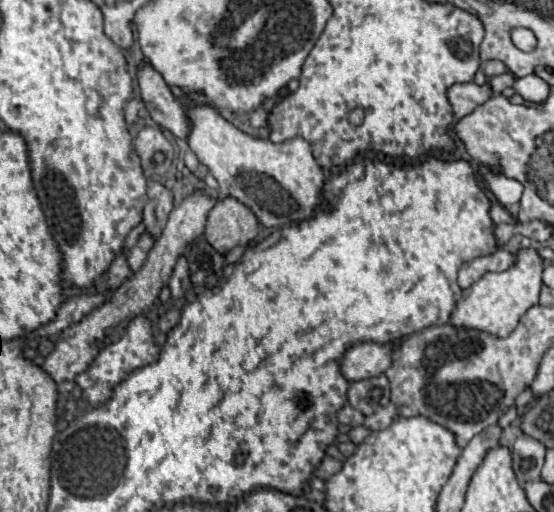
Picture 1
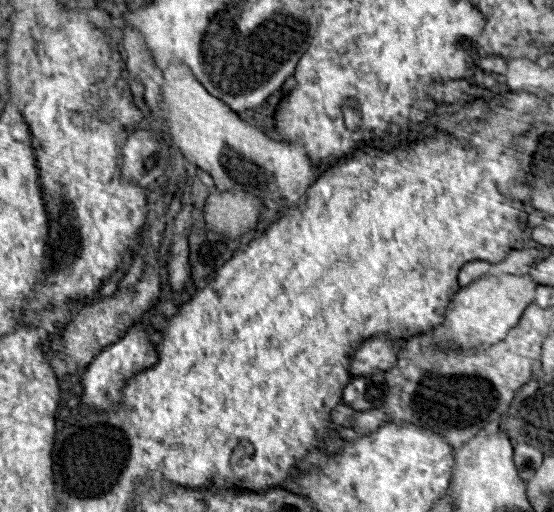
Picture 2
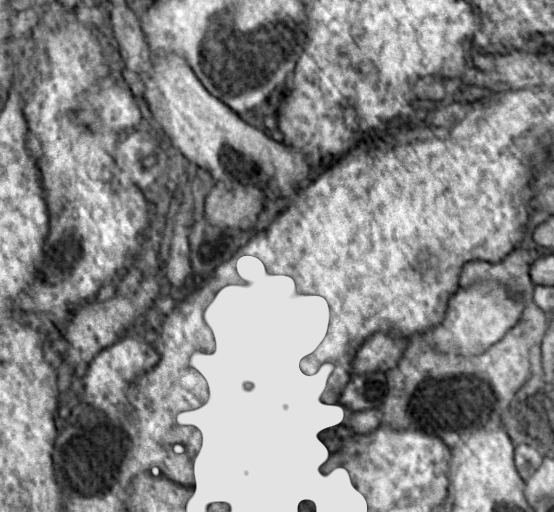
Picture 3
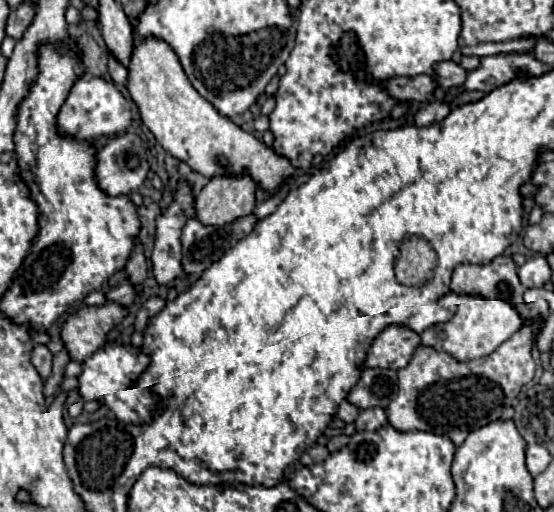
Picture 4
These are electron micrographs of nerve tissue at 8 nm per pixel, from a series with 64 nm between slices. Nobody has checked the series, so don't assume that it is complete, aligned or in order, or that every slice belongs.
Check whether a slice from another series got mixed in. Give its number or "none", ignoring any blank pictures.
none

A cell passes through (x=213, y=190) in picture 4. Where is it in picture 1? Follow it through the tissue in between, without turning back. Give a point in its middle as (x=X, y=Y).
(x=230, y=223)

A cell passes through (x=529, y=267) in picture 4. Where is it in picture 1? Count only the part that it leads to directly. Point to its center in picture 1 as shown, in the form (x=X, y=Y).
(x=553, y=277)

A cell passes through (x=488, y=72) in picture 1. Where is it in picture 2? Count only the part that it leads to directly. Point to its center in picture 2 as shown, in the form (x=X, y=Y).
(x=494, y=65)

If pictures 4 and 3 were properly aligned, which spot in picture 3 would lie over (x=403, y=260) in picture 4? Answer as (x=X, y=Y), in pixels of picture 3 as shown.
(x=413, y=258)

